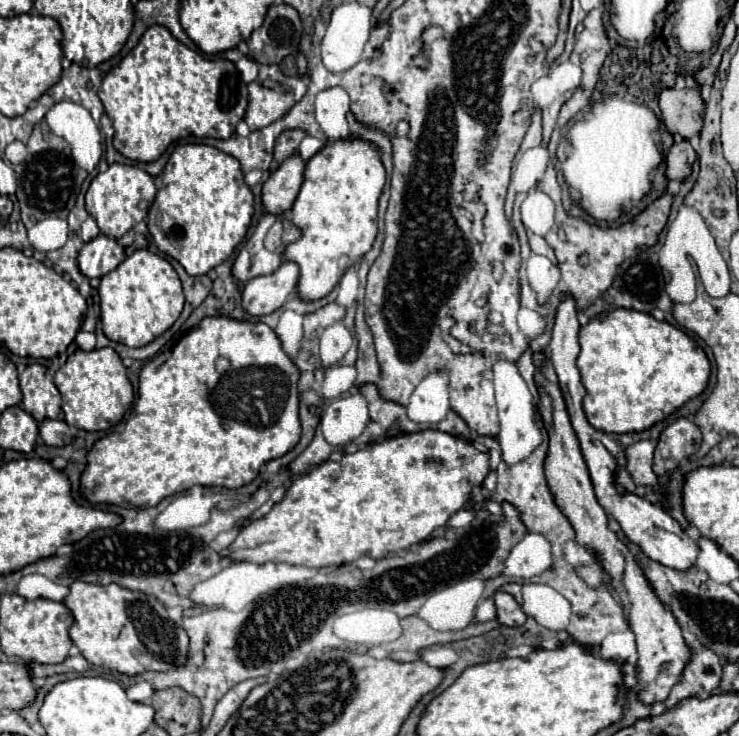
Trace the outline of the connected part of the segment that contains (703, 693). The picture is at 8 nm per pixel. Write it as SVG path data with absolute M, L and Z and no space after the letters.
M703 650L701 654L691 652L689 666L685 668L681 682L673 686L669 698L665 700L665 706L673 708L677 702L685 698L699 698L699 700L709 698L719 686L721 674L723 664L721 658L717 658L717 654L713 654L711 650Z

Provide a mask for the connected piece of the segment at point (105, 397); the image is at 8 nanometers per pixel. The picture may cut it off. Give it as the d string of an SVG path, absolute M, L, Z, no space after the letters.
M113 348L99 350L77 350L71 354L55 374L55 386L63 396L63 416L69 426L87 432L109 430L123 420L127 410L133 406L133 386L127 378L127 370Z

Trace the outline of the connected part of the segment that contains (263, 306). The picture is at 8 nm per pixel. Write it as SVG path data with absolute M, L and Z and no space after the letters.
M285 260L273 274L257 276L243 288L243 308L253 316L271 314L281 308L299 282L299 266Z

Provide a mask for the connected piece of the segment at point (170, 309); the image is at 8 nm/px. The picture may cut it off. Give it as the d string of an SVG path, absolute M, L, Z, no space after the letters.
M135 250L113 272L101 278L101 324L109 340L129 348L147 346L153 338L167 332L179 318L185 296L175 268L161 256L149 250Z

